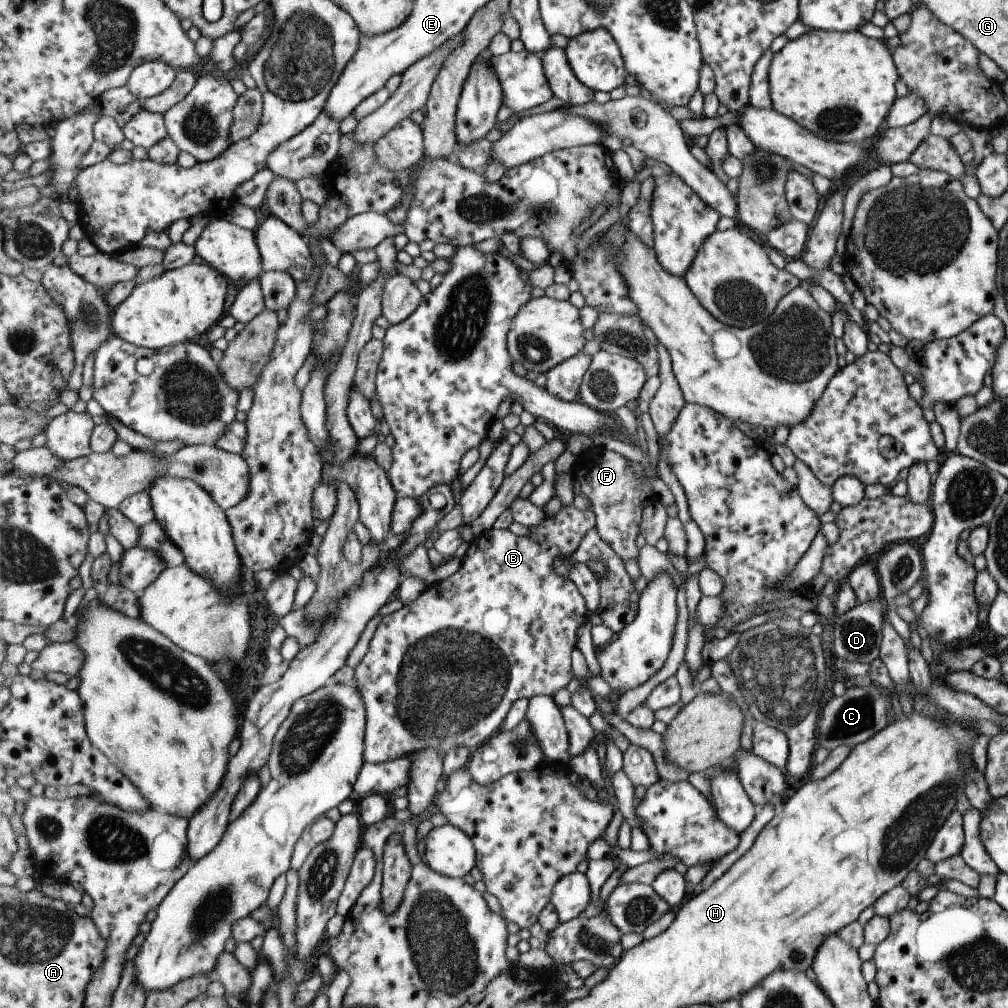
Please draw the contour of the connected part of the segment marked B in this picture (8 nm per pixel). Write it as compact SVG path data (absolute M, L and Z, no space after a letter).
M561 506L554 516L534 528L532 535L517 536L513 532L505 530L489 530L483 532L479 538L469 542L468 551L462 559L461 569L447 581L437 582L429 586L429 589L415 602L405 605L397 613L383 617L378 624L370 647L355 669L355 685L364 695L365 705L368 708L368 730L365 738L365 761L367 763L383 764L383 762L396 761L397 758L411 757L422 750L435 748L445 754L449 750L469 748L471 752L485 746L491 738L495 738L501 731L503 722L507 718L507 712L511 710L513 702L521 698L528 700L538 695L555 697L562 689L571 685L574 679L571 668L571 654L577 649L577 634L579 628L589 621L589 608L581 592L575 583L565 576L559 576L553 568L555 558L561 555L571 555L575 546L583 542L587 532L597 527L597 516L589 508L579 510L575 506Z

